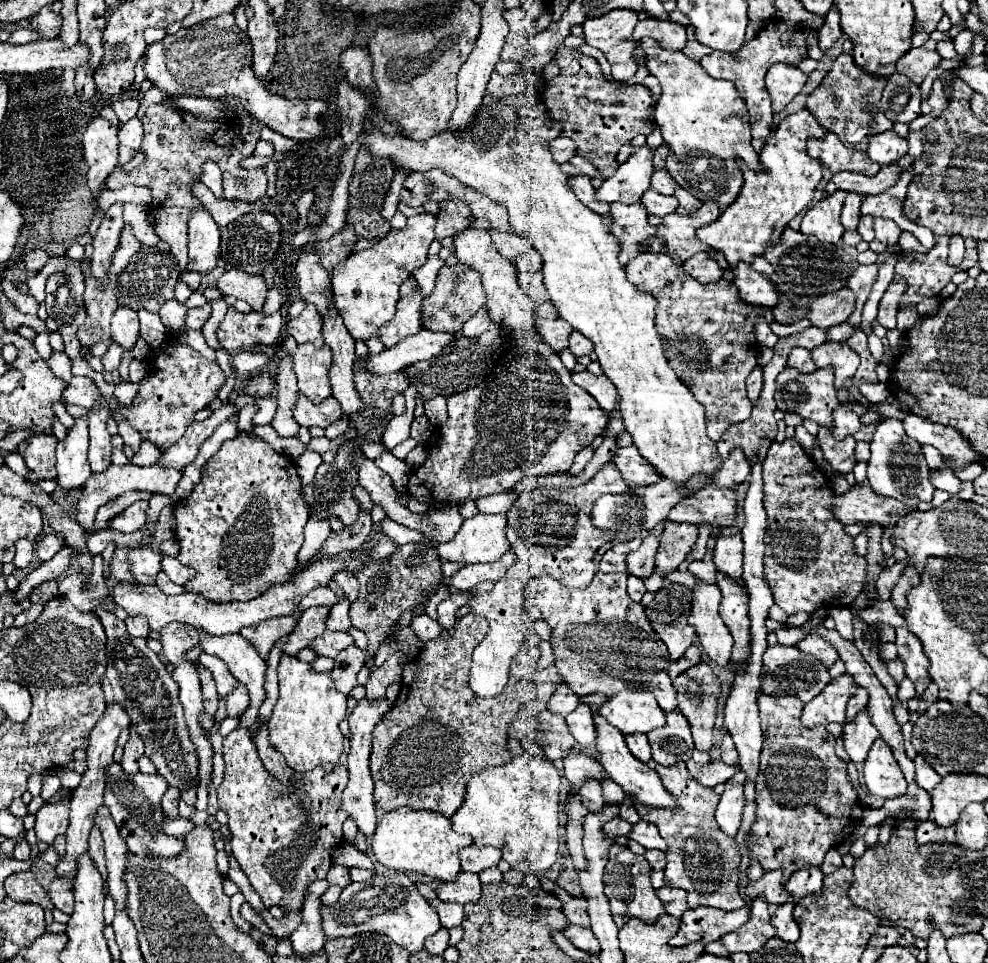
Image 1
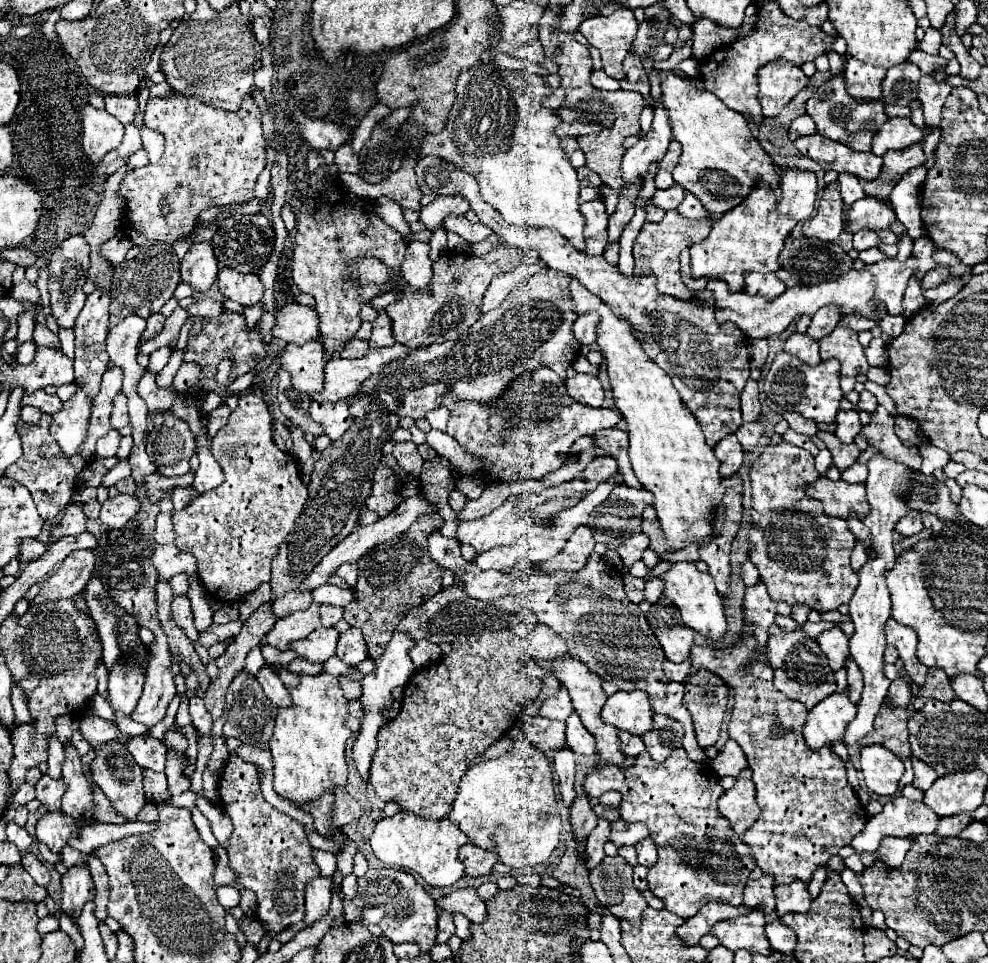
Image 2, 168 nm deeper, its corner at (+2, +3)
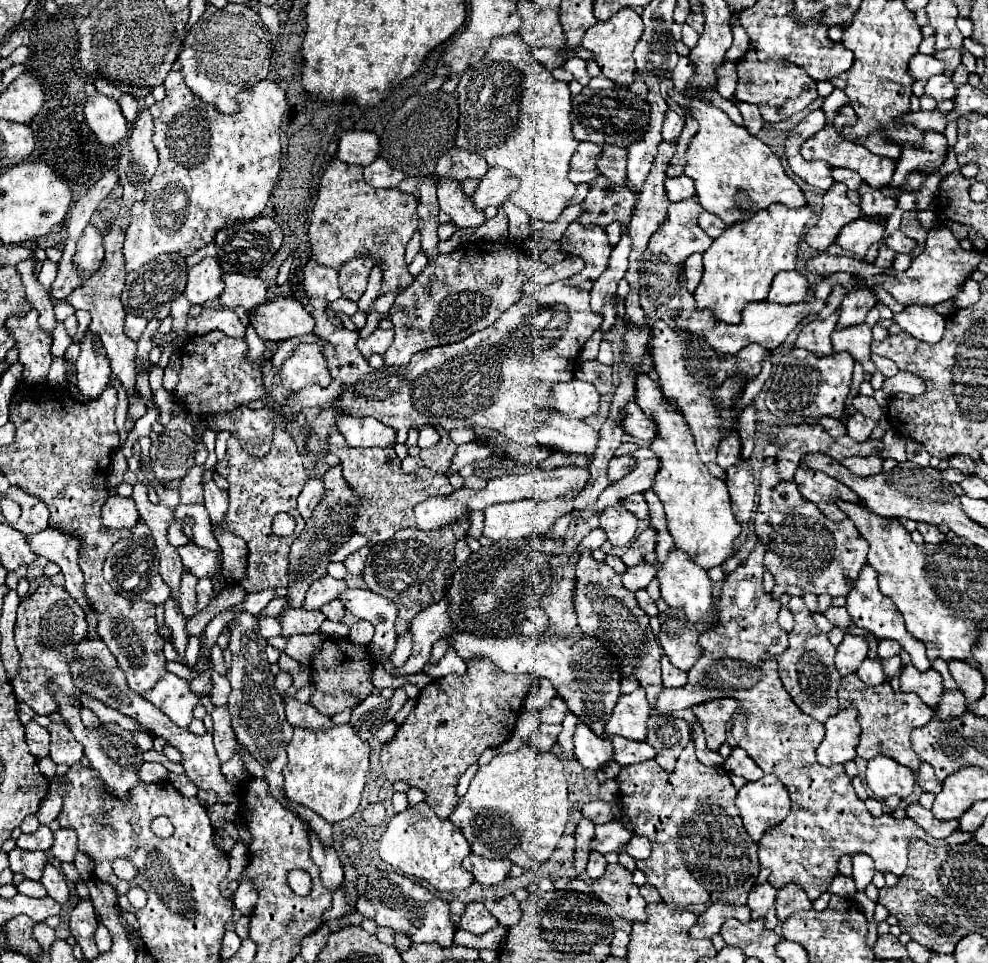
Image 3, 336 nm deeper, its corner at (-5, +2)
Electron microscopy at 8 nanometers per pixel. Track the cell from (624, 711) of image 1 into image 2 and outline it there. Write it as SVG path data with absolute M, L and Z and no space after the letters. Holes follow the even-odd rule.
M643 690L633 692L615 692L607 704L603 706L601 720L605 724L615 726L617 730L625 730L641 736L643 732L653 728L651 720L653 712L649 706L649 698Z

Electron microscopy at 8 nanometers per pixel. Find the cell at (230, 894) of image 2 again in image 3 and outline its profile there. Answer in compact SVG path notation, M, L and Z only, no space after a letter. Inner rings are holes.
M242 881L240 887L234 893L234 905L236 905L236 909L242 915L250 915L252 909L254 909L254 905L256 905L256 899L258 899L258 895L254 891L254 885L248 883L248 881Z

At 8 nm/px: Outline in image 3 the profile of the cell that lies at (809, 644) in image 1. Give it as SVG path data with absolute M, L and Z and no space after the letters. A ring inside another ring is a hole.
M846 633L842 643L836 647L836 669L838 669L838 673L842 677L856 673L856 669L866 659L866 655L868 655L866 639Z

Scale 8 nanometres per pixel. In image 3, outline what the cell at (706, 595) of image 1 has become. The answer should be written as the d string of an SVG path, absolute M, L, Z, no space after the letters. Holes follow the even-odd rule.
M672 549L670 555L668 555L668 561L660 567L658 571L658 581L660 581L660 593L662 593L662 599L670 605L670 607L676 607L676 609L684 609L686 617L696 625L700 621L704 621L712 609L714 609L714 595L712 595L712 581L708 577L708 573L698 567L690 555L686 555L684 551L678 551L678 549Z

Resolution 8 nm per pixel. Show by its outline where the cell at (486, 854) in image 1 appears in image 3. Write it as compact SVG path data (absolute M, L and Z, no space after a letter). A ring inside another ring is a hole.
M470 853L464 861L462 861L462 867L468 869L474 879L482 885L496 885L500 881L504 881L508 877L508 871L512 867L512 863L508 859L484 859L484 857L478 857L474 853Z

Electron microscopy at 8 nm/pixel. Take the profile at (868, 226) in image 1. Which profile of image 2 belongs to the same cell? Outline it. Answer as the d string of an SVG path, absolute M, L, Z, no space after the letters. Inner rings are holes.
M861 230L861 234L855 234L853 236L853 248L857 252L861 250L869 250L869 248L877 248L881 244L879 236L875 232L869 232L869 230Z

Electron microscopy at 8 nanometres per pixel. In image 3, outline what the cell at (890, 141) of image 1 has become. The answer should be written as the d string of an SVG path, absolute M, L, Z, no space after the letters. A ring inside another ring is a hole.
M918 111L918 113L904 113L898 117L896 121L900 123L910 123L914 127L918 127L920 131L936 131L936 133L944 133L946 127L946 117L938 111Z

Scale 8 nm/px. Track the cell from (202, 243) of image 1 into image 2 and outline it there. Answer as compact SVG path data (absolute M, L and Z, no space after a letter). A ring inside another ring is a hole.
M195 242L191 246L191 250L185 254L185 258L181 260L181 282L189 284L195 292L207 292L211 288L211 284L215 282L217 278L217 260L215 260L215 254L213 254L213 248L209 242Z

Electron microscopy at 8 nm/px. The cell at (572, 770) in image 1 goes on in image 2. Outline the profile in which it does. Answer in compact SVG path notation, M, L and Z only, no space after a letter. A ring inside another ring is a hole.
M677 748L663 764L653 762L643 752L629 768L607 766L585 778L587 796L599 798L607 790L617 790L623 794L621 818L647 826L659 852L657 864L647 874L649 890L663 900L669 912L681 918L691 918L711 900L741 906L743 886L755 868L751 850L719 814L717 800L725 790L715 776L709 766L691 762L685 750Z

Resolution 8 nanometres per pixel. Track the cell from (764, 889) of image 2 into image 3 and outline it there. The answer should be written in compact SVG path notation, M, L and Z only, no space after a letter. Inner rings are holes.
M762 883L756 885L750 895L748 895L748 907L752 909L752 919L766 919L766 927L774 929L778 925L778 917L776 917L776 893L778 889L770 883Z

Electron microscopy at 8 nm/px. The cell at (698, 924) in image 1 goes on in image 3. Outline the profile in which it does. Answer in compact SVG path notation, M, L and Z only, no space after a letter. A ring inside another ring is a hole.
M714 903L712 907L708 907L708 911L704 911L696 925L688 931L694 939L710 939L714 933L720 931L722 923L726 919L736 918L742 922L751 920L750 909L746 907L738 907L736 905L728 905L728 903Z

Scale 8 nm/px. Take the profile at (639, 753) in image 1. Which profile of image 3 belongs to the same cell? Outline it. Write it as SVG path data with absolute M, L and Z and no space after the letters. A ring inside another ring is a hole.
M610 737L614 745L614 761L620 765L632 765L632 763L642 763L646 759L652 759L656 755L654 747L650 747L644 741L630 741L624 737Z

